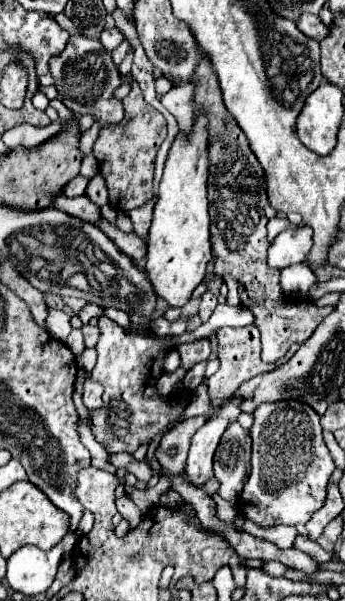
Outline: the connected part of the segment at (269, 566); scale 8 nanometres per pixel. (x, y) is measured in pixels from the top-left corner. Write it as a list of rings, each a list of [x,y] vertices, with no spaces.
[[[267,561],[263,563],[262,569],[273,577],[281,577],[289,568],[277,561]]]

